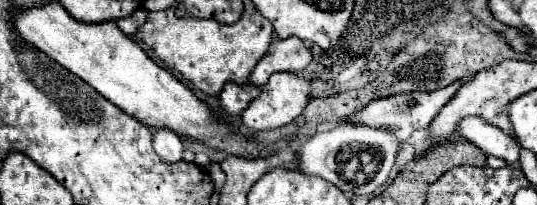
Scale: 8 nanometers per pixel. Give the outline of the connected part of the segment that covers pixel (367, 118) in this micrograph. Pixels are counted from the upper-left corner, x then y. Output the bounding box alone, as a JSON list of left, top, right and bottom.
[346,82,460,142]

